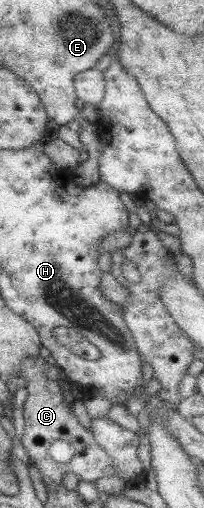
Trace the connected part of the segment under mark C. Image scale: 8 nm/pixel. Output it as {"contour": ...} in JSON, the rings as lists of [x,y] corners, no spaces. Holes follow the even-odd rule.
{"contour":[[[27,357],[23,359],[21,366],[21,375],[26,379],[26,396],[22,402],[20,412],[23,414],[24,433],[19,443],[23,446],[29,461],[34,464],[42,477],[42,483],[46,491],[54,491],[62,483],[63,473],[70,472],[76,475],[80,481],[93,483],[96,479],[102,477],[115,477],[117,471],[113,468],[113,461],[109,455],[100,447],[92,437],[90,430],[83,428],[72,414],[72,408],[69,409],[62,402],[62,390],[58,388],[58,382],[48,380],[44,377],[43,371],[48,367],[44,358]],[[54,441],[67,441],[73,449],[72,457],[66,463],[54,461],[49,456],[50,445]]]}

